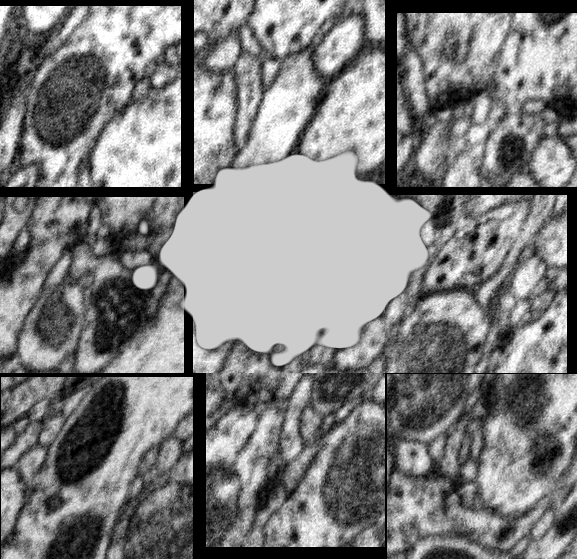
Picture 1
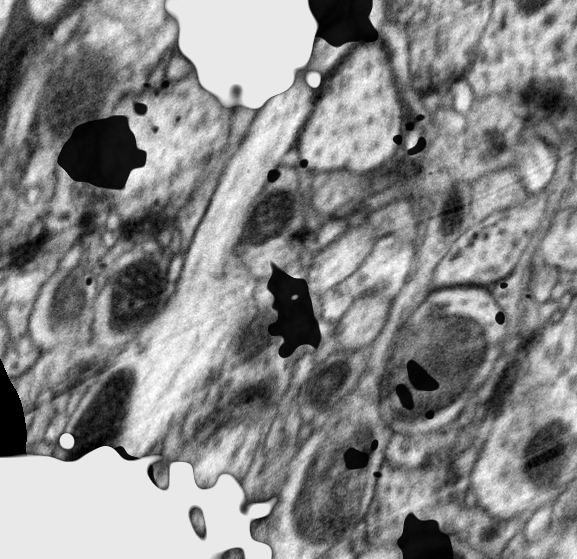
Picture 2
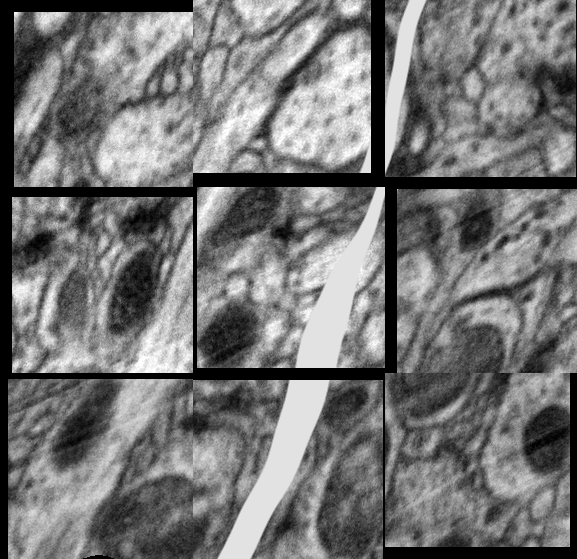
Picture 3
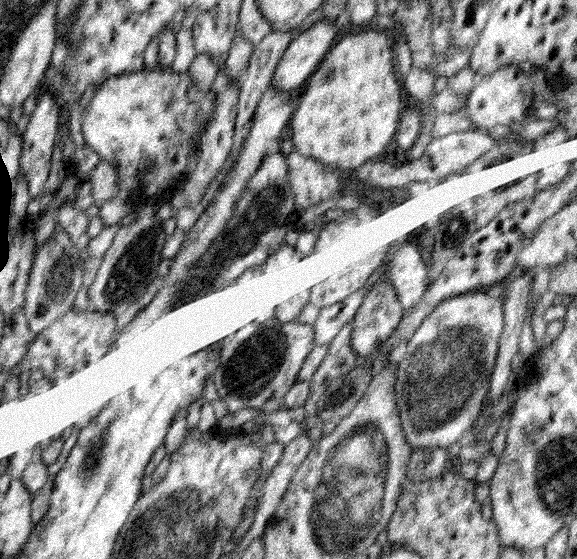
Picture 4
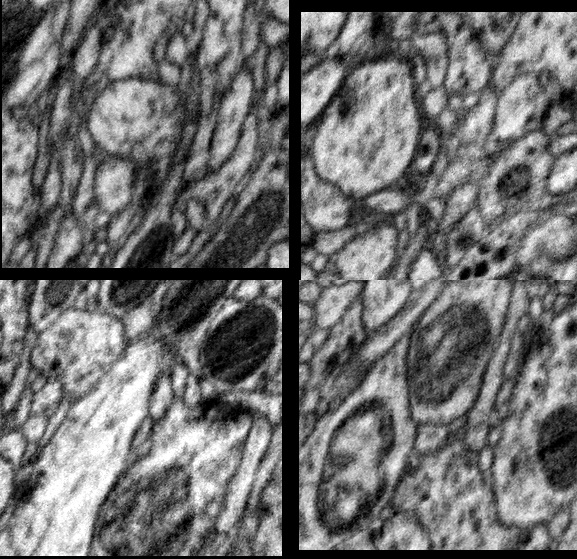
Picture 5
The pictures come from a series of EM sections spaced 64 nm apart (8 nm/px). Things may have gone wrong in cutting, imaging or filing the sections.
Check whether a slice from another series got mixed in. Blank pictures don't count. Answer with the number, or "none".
none

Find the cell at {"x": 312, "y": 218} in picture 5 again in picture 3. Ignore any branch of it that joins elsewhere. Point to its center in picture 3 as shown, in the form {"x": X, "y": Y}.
{"x": 319, "y": 194}

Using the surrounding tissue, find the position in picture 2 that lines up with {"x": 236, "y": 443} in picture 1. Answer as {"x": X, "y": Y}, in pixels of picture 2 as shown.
{"x": 220, "y": 463}

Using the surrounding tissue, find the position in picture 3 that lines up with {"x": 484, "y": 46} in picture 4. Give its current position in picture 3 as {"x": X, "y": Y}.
{"x": 490, "y": 45}

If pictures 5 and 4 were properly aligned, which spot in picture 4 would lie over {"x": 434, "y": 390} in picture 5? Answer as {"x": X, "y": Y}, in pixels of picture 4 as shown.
{"x": 430, "y": 413}

